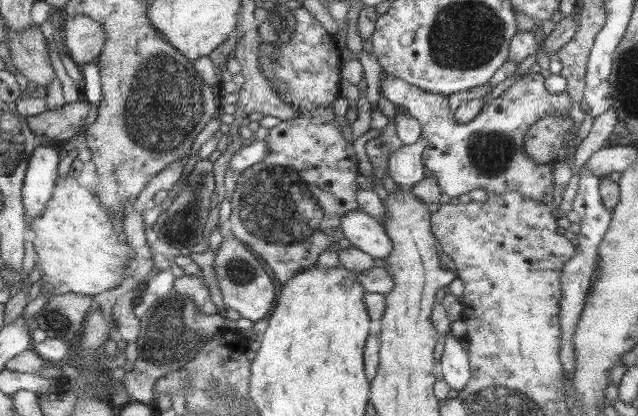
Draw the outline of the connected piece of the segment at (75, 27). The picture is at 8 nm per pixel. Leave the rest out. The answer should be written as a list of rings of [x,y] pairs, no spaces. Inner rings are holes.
[[[88,16],[63,18],[61,24],[62,43],[72,62],[81,67],[91,63],[101,53],[104,42],[104,29]]]

